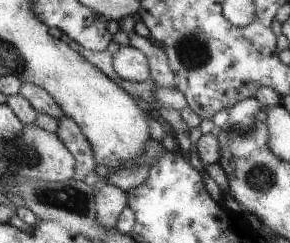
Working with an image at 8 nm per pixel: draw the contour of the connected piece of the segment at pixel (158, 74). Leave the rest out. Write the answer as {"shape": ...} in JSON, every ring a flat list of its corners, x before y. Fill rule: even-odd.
{"shape":[[125,17,119,22,120,29,127,33,131,46,141,49,150,59,150,75,153,77,152,82,161,89,175,89,175,73,169,65,168,57,165,51,160,49,158,44,149,38,144,38,135,32,135,24,138,18]]}

